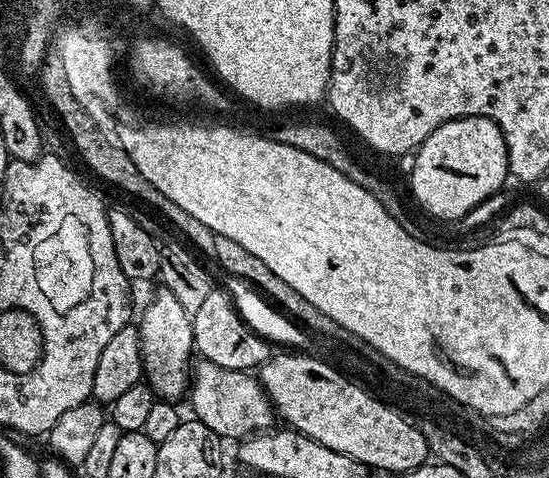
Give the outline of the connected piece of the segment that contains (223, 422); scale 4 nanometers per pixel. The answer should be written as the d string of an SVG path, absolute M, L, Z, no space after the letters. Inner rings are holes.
M199 361L194 364L193 378L189 383L189 400L194 418L200 419L213 433L217 433L219 438L224 441L242 441L249 435L256 434L260 431L268 430L272 426L271 422L276 422L277 412L271 406L271 398L268 397L267 391L263 384L259 382L254 374L245 371L234 371L233 369L221 369L221 365L213 365L206 361Z

